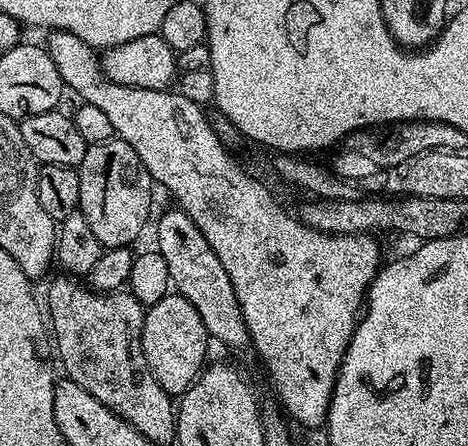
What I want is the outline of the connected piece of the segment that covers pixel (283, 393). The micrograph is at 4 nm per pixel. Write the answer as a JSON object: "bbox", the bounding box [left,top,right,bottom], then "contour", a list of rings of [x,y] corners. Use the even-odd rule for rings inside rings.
{"bbox":[46,29,382,429],"contour":[[[58,29],[49,32],[47,37],[46,48],[48,54],[50,59],[54,59],[54,67],[58,67],[58,75],[64,80],[65,86],[71,92],[73,89],[74,92],[80,93],[79,100],[83,104],[100,108],[110,118],[113,134],[119,140],[130,143],[130,147],[134,147],[134,155],[138,155],[138,159],[142,159],[142,163],[146,167],[146,171],[152,176],[153,182],[159,188],[161,185],[170,196],[176,197],[175,204],[183,209],[186,215],[190,215],[190,219],[198,227],[198,231],[202,231],[202,235],[206,235],[206,243],[210,243],[214,255],[218,255],[218,259],[222,259],[222,267],[226,267],[226,275],[230,275],[230,283],[234,283],[234,295],[238,295],[238,303],[244,316],[244,322],[252,336],[252,348],[256,350],[257,358],[261,362],[264,360],[264,365],[268,368],[273,383],[276,384],[277,395],[275,394],[275,396],[278,398],[283,412],[291,420],[293,417],[298,424],[305,425],[308,429],[316,429],[319,425],[321,428],[327,422],[328,405],[332,401],[332,388],[336,385],[336,376],[340,374],[340,364],[345,351],[348,349],[352,332],[357,327],[358,318],[361,316],[366,294],[382,265],[381,246],[378,244],[377,238],[367,233],[323,233],[317,229],[312,229],[309,225],[305,225],[303,221],[295,216],[292,216],[293,218],[288,217],[287,211],[272,198],[271,191],[264,186],[265,182],[253,177],[247,168],[243,169],[232,158],[235,156],[218,141],[218,136],[214,135],[214,131],[210,129],[210,124],[207,123],[205,110],[201,107],[199,109],[192,102],[195,100],[191,96],[179,91],[173,91],[171,88],[143,89],[142,87],[130,87],[122,83],[114,83],[100,68],[100,57],[97,50],[82,39],[78,39],[78,35],[70,35],[66,31]]]}

